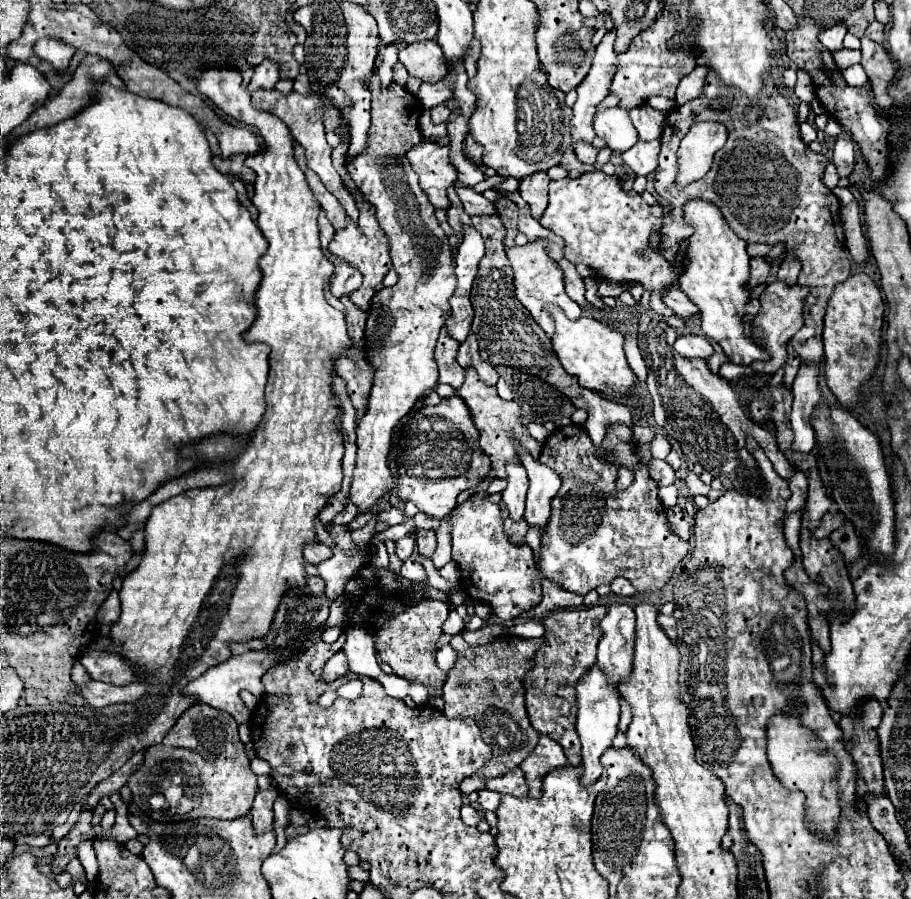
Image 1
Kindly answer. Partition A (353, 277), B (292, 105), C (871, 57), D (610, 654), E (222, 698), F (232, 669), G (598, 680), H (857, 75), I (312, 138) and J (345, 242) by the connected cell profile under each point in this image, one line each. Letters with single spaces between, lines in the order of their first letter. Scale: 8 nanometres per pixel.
A
B I
C
D
E F
G
H
J

